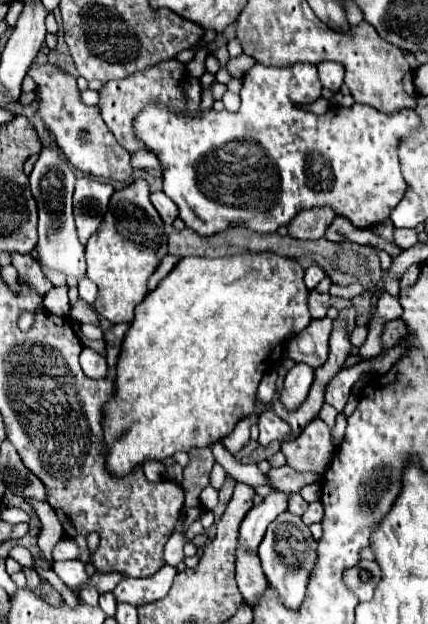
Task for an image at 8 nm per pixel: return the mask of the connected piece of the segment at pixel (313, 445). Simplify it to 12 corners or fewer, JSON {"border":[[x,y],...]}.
{"border":[[314,418],[282,444],[292,468],[324,474],[334,456],[328,426]]}

